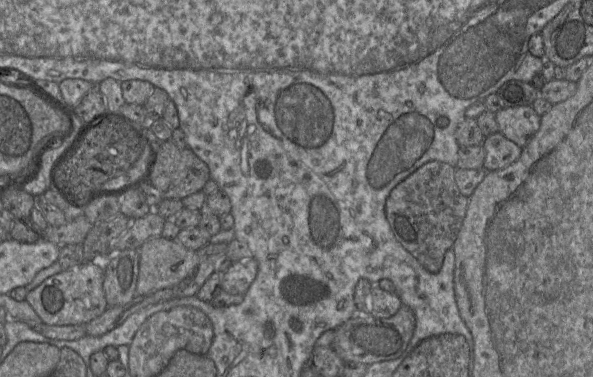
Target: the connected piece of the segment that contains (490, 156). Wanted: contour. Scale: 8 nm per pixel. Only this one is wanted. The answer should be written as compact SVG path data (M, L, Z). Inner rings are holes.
M496 132L484 138L482 146L485 150L484 169L495 171L515 162L522 153L522 148Z

